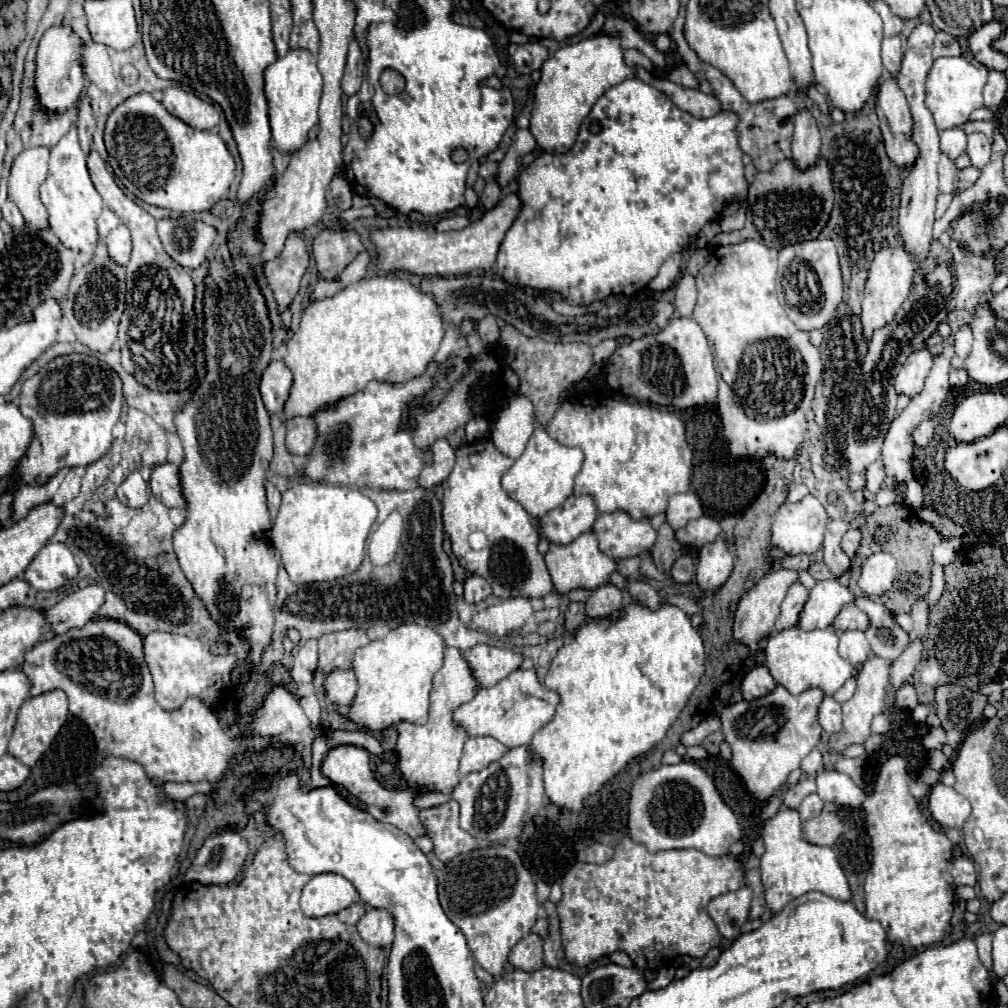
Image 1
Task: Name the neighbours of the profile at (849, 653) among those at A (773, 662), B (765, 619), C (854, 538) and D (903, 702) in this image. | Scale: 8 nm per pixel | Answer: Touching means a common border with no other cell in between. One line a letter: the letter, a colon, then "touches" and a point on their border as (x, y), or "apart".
A: touches (847, 661)
B: apart
C: apart
D: apart

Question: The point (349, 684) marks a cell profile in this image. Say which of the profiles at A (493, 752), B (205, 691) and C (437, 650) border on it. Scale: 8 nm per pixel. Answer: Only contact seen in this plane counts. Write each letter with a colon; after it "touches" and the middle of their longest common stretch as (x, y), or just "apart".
A: apart
B: apart
C: touches (357, 688)

